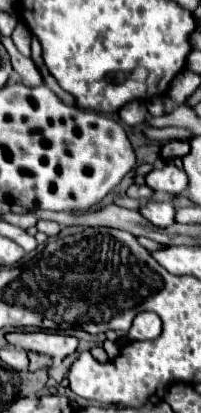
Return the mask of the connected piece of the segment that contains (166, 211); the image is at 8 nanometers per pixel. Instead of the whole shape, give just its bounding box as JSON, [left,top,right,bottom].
[140,203,176,227]

